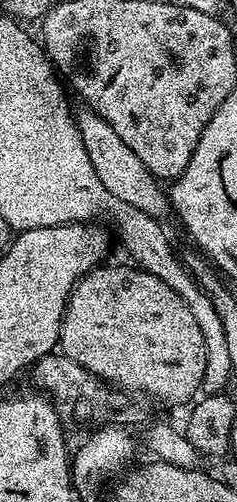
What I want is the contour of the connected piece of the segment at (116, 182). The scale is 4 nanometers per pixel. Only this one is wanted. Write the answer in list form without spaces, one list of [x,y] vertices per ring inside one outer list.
[[[90,107],[77,108],[74,116],[76,126],[82,135],[82,147],[86,147],[86,155],[90,155],[90,163],[98,179],[102,179],[102,187],[114,195],[114,199],[122,199],[130,207],[138,207],[138,211],[146,211],[146,215],[157,219],[164,219],[167,213],[173,212],[169,194],[156,176],[148,170],[146,163],[122,143],[122,139],[114,132],[114,127],[106,123]]]

